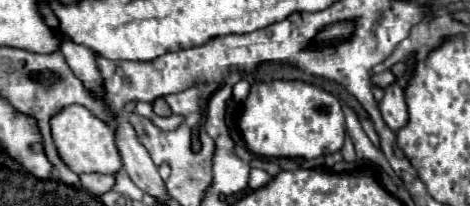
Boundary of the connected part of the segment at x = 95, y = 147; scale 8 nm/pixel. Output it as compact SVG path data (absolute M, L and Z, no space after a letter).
M71 104L63 108L57 116L51 118L51 132L57 144L61 158L67 166L77 172L99 172L99 174L117 174L123 168L117 144L115 144L115 126L103 122L95 114L91 114L85 106Z

